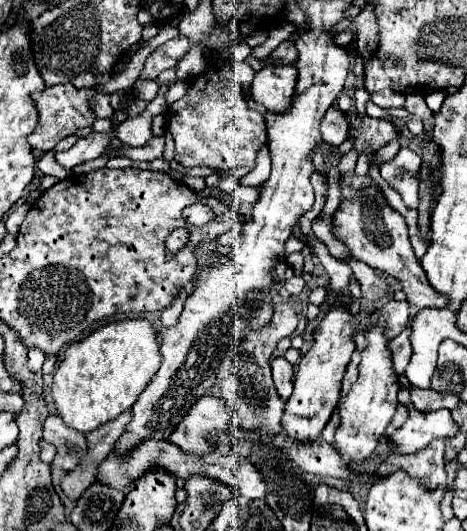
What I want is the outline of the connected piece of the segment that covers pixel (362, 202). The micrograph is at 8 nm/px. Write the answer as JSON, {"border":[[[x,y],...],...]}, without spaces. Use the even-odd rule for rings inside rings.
{"border":[[[342,175],[340,177],[340,205],[338,211],[334,213],[334,237],[342,241],[348,249],[350,255],[358,261],[368,263],[374,269],[382,269],[388,275],[396,277],[402,281],[402,289],[408,295],[410,301],[410,315],[414,317],[422,309],[444,309],[450,305],[450,297],[446,293],[436,291],[420,261],[414,255],[414,249],[408,239],[408,225],[404,217],[388,205],[382,189],[370,179],[370,175]]]}

